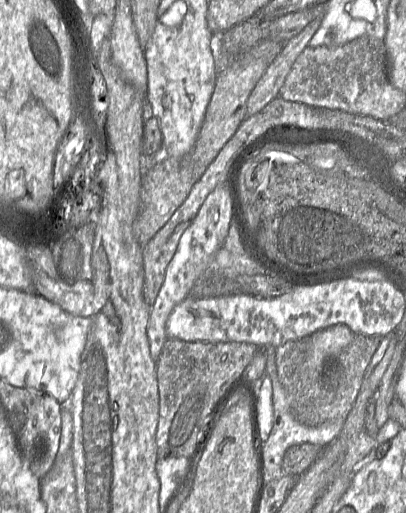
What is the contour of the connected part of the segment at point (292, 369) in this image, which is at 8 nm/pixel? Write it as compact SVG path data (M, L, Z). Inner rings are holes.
M357 333L353 341L330 363L313 363L306 352L306 338L290 340L275 348L278 378L285 388L295 419L310 427L326 422L344 421L362 385L365 371L382 336Z

